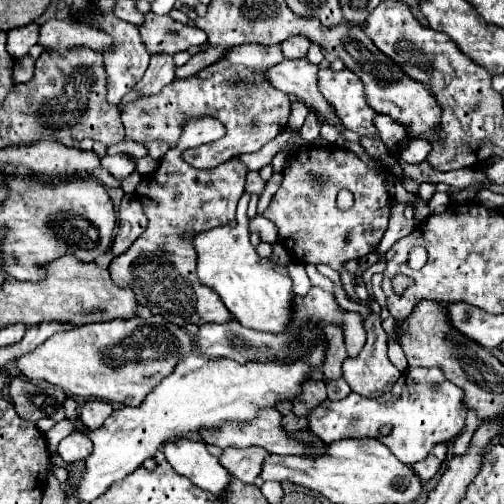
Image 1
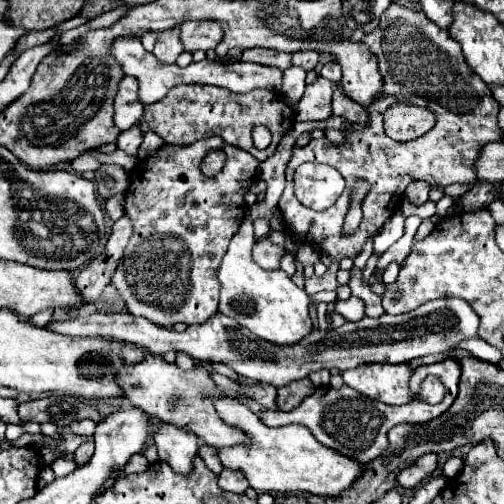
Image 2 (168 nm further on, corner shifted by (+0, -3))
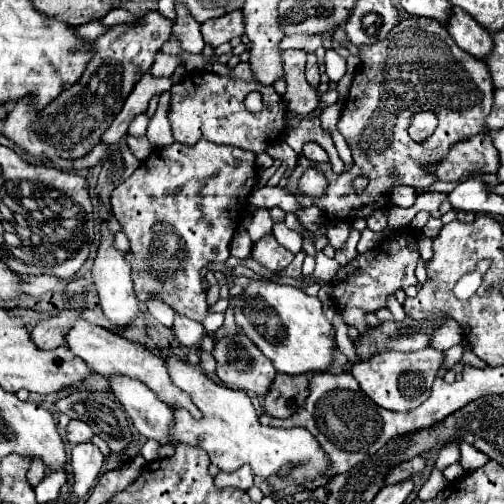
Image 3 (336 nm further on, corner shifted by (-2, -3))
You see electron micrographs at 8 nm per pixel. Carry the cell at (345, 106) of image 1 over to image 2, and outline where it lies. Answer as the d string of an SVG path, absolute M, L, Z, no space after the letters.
M319 77L315 83L305 87L301 101L293 109L295 121L325 121L333 115L331 111L331 95L333 85L329 79Z

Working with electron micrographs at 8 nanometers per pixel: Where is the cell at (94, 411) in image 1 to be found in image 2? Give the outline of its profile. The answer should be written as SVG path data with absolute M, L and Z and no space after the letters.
M83 419L83 421L73 421L71 425L71 431L75 435L85 435L85 437L91 437L95 433L95 423L91 419Z

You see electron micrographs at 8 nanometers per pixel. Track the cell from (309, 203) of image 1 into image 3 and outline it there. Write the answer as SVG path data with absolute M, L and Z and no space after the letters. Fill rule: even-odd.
M403 17L381 43L363 45L359 57L361 67L353 77L349 97L337 123L337 131L345 137L353 153L353 167L337 175L333 173L331 163L319 165L329 181L321 201L311 201L297 193L297 181L303 169L307 169L303 159L299 159L301 163L297 163L285 185L289 193L295 193L301 207L317 205L325 217L349 223L359 217L367 219L377 209L389 209L389 195L395 183L415 189L437 183L439 179L429 167L443 161L449 149L459 141L485 133L483 125L493 109L495 91L487 65L477 57L463 53L445 25L439 25L439 21L431 21L429 17ZM415 111L435 111L439 117L437 131L421 143L407 135L409 115ZM357 175L369 177L369 187L363 193L353 191L353 179Z

